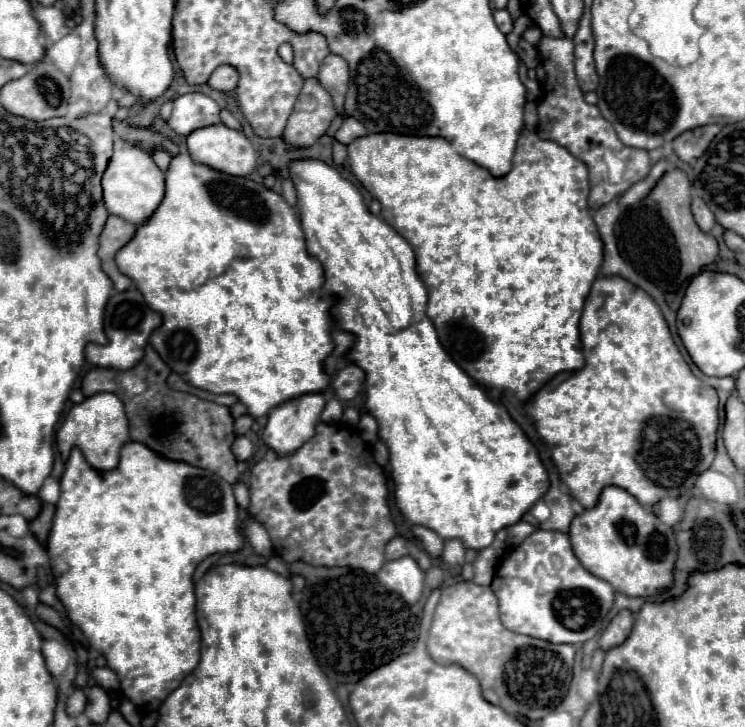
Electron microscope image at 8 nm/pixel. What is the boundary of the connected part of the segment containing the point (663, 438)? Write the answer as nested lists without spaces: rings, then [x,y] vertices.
[[[600,276],[594,280],[584,304],[580,340],[586,366],[562,382],[554,376],[524,404],[544,444],[552,448],[552,460],[560,472],[560,480],[584,508],[592,508],[602,488],[610,484],[628,490],[644,506],[652,506],[666,496],[678,498],[686,494],[696,474],[708,470],[714,460],[716,430],[720,424],[718,394],[692,376],[656,302],[620,276]]]

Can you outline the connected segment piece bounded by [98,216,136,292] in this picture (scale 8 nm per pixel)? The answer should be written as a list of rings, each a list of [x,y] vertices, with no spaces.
[[[108,216],[106,224],[104,224],[104,230],[100,234],[98,256],[102,260],[104,272],[108,274],[108,278],[114,284],[114,290],[118,290],[118,292],[126,290],[132,284],[132,280],[118,270],[118,266],[114,262],[114,254],[134,236],[134,232],[136,232],[136,226],[134,224],[126,222],[120,216]]]

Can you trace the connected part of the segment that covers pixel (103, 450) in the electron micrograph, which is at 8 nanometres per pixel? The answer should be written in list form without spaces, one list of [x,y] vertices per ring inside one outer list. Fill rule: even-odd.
[[[98,392],[96,396],[84,398],[84,402],[74,404],[66,414],[64,422],[56,432],[56,446],[60,456],[66,460],[72,446],[78,446],[92,468],[112,470],[118,464],[120,448],[130,440],[128,436],[128,418],[124,412],[122,400],[112,392]]]

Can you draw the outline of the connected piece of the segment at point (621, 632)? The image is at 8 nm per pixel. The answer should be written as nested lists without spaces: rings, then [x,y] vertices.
[[[620,610],[608,624],[608,628],[602,632],[600,636],[600,648],[602,650],[608,650],[612,646],[618,646],[622,644],[630,630],[632,630],[632,624],[634,624],[634,612],[630,610]]]

